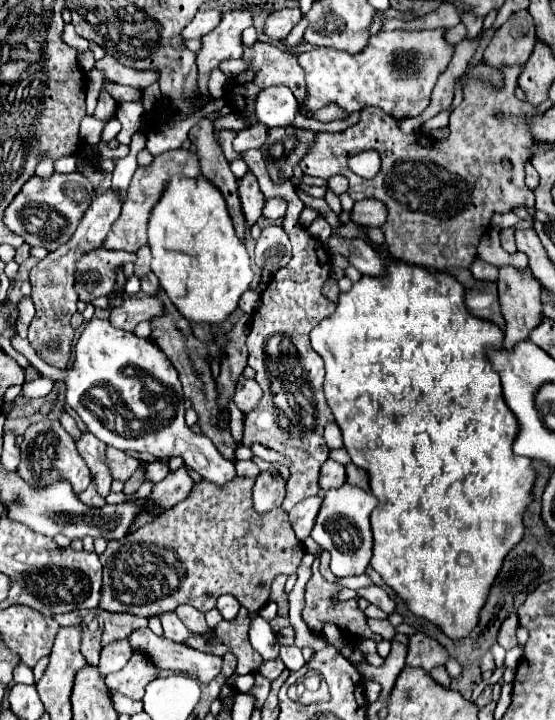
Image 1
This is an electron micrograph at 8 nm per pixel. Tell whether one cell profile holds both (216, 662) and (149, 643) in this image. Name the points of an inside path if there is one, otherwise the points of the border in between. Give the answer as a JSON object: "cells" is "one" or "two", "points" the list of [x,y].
{"cells":"one","points":[[183,657]]}

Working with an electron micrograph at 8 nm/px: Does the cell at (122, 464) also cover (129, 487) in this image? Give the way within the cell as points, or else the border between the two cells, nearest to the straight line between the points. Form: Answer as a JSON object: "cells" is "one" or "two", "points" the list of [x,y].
{"cells":"two","points":[[124,482],[126,482],[136,472],[136,469],[138,469],[138,467],[142,465]]}

